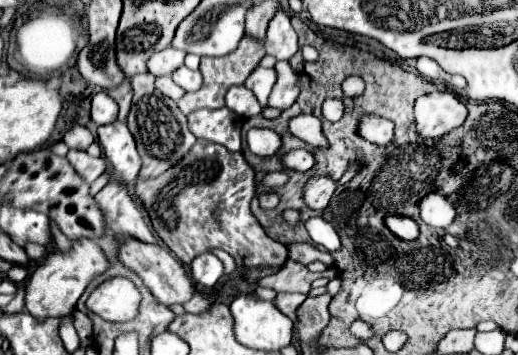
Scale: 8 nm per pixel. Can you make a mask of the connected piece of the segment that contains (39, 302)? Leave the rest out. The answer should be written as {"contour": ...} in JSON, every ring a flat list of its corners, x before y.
{"contour":[[81,237,71,241,71,249,61,251,53,249,45,261,35,269,31,279,25,285,25,309,35,319,47,319,47,317,65,317,75,311,75,305,87,285,101,273,109,269,109,261,105,259,103,249,97,245,95,239]]}

